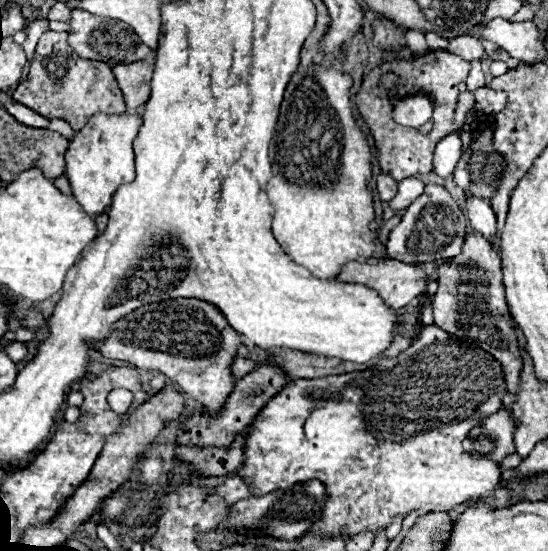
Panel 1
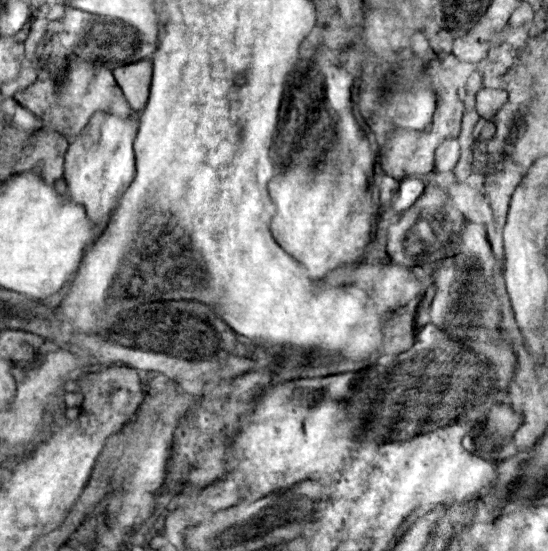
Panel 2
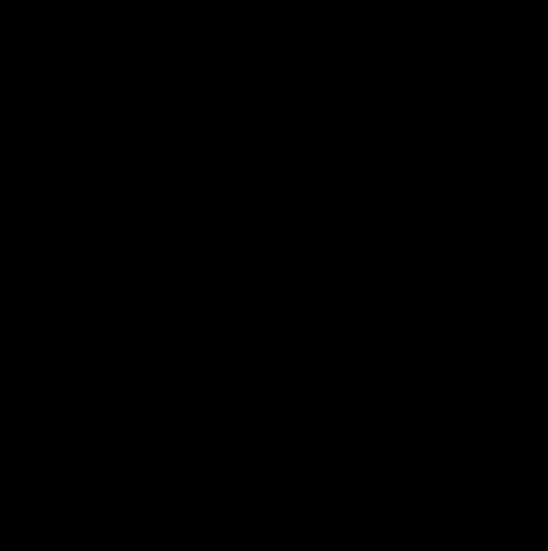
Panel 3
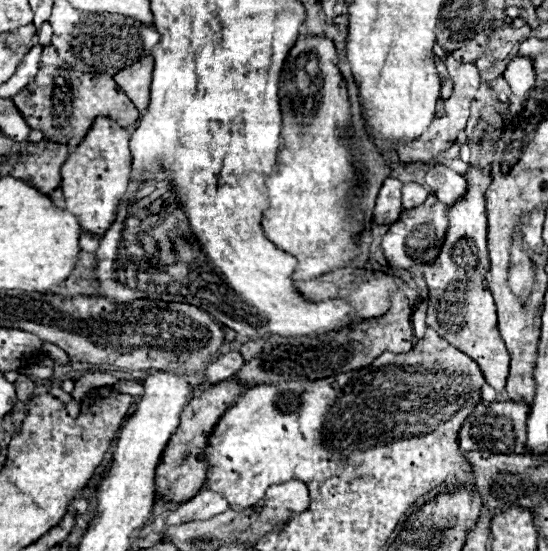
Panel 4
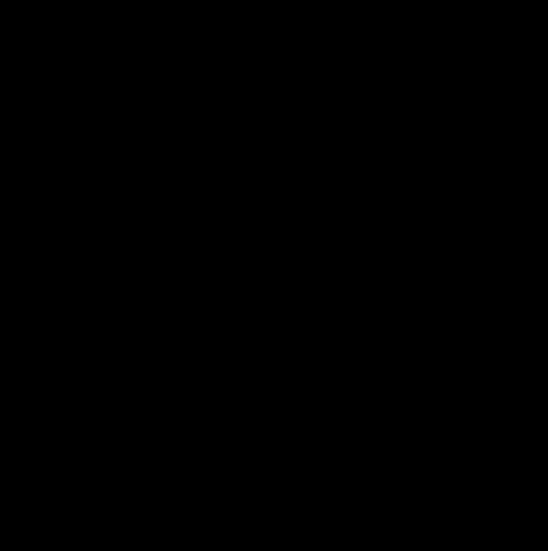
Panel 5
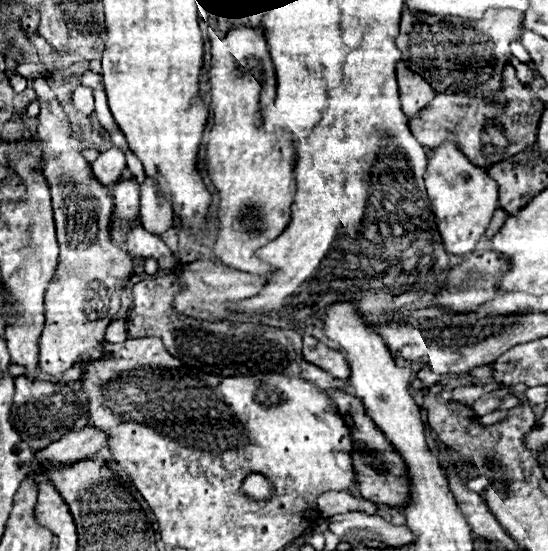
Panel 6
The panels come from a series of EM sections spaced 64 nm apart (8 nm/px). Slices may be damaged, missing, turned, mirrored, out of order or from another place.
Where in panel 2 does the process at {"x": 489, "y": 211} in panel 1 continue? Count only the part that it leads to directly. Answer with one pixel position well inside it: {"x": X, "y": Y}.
{"x": 474, "y": 206}

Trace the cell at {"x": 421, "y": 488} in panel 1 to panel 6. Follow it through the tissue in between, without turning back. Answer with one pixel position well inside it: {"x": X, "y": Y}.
{"x": 187, "y": 440}

